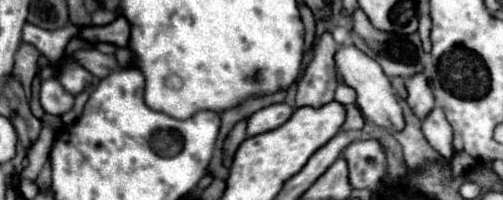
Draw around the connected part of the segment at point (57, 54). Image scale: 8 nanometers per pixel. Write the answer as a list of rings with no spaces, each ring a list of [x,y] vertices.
[[[25,24],[23,28],[23,42],[33,44],[49,62],[59,62],[63,58],[69,38],[71,38],[71,24],[59,30],[43,30],[35,28],[33,24]]]

